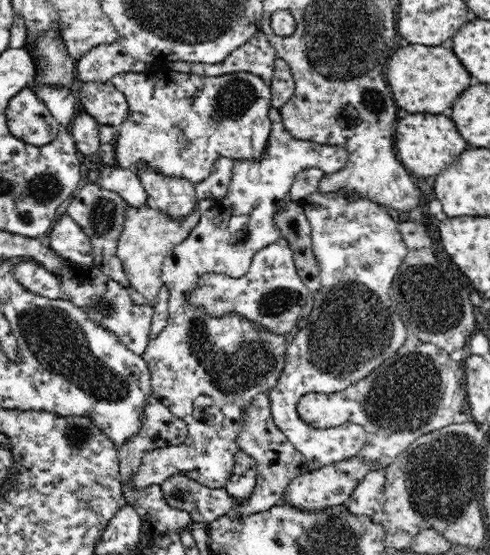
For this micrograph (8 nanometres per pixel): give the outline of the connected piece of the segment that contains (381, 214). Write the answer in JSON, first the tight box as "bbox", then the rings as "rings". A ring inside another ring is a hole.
{"bbox":[268,191,408,470],"rings":[[[319,191],[311,192],[303,199],[299,200],[299,203],[303,207],[307,220],[311,227],[312,238],[312,251],[318,262],[319,277],[321,286],[314,295],[314,305],[308,318],[308,325],[303,328],[299,337],[293,339],[291,344],[287,346],[287,354],[284,357],[283,372],[280,373],[279,380],[276,381],[275,388],[271,388],[268,392],[270,400],[271,414],[273,415],[274,422],[281,429],[283,434],[286,434],[287,440],[293,444],[293,446],[303,454],[307,459],[307,464],[310,466],[310,470],[317,470],[319,468],[326,467],[327,465],[345,460],[349,457],[355,456],[362,448],[367,444],[367,433],[365,429],[360,425],[353,424],[350,421],[344,421],[343,424],[336,425],[335,428],[315,428],[314,425],[307,424],[301,419],[298,413],[298,404],[303,395],[309,393],[325,393],[328,395],[335,394],[341,391],[345,391],[351,384],[357,383],[358,380],[365,379],[371,371],[375,370],[384,360],[387,360],[390,356],[393,356],[400,346],[403,346],[405,340],[407,340],[407,332],[393,332],[393,322],[391,321],[391,300],[389,300],[390,290],[392,282],[395,281],[400,264],[403,264],[403,260],[407,254],[408,248],[400,235],[397,222],[387,213],[387,209],[383,208],[383,205],[379,203],[373,203],[369,199],[359,200],[347,200],[342,194],[323,194]]]}

